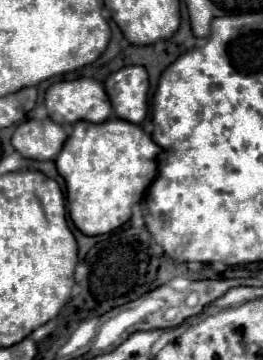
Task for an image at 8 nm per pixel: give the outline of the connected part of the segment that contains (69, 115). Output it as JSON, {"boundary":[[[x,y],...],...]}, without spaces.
{"boundary":[[[77,78],[53,84],[45,94],[49,118],[57,124],[75,124],[77,120],[105,122],[113,114],[103,86],[93,78]]]}

